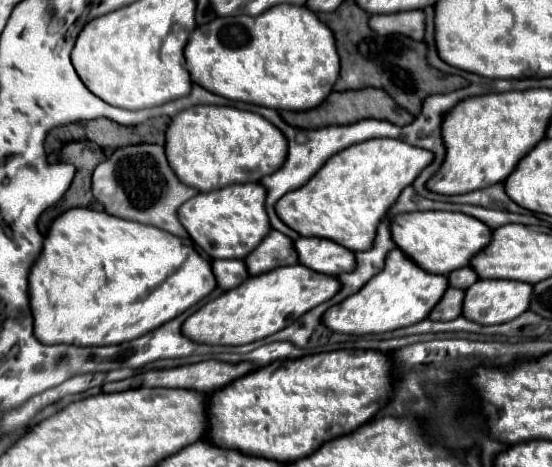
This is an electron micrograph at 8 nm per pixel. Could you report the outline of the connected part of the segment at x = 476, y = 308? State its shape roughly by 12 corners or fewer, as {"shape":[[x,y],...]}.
{"shape":[[477,280],[463,316],[503,324],[529,308],[531,286]]}

